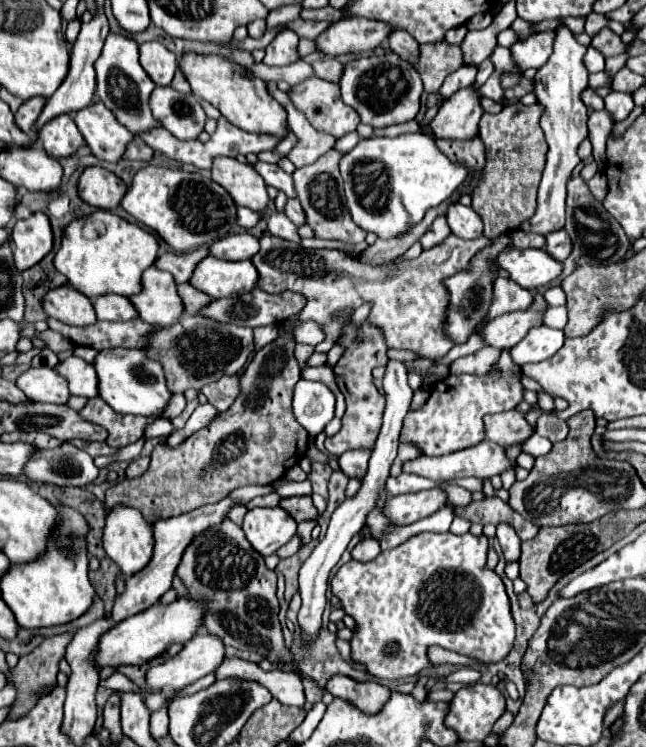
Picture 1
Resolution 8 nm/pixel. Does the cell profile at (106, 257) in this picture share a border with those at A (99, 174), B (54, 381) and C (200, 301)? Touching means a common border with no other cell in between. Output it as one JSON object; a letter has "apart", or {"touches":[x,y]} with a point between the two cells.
{"A":{"touches":[101,208]},"B":"apart","C":"apart"}

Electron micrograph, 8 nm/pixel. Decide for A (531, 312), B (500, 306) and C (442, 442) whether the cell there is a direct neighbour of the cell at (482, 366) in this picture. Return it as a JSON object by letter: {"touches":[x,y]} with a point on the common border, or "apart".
{"A":{"touches":[494,347]},"B":"apart","C":{"touches":[469,373]}}

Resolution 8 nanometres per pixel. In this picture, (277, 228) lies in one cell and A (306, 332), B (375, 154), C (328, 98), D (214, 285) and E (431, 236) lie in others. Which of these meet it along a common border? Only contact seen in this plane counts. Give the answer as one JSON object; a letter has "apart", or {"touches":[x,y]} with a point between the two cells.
{"A":"apart","B":"apart","C":"apart","D":"apart","E":"apart"}

